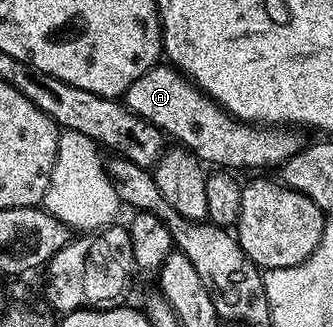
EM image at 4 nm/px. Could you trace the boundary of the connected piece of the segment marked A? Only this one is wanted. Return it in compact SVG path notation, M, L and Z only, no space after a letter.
M156 65L129 85L125 105L160 131L171 135L176 144L199 156L204 164L215 163L219 169L233 167L275 167L292 159L301 150L294 130L283 125L256 125L240 121L228 113L211 96L174 66Z

